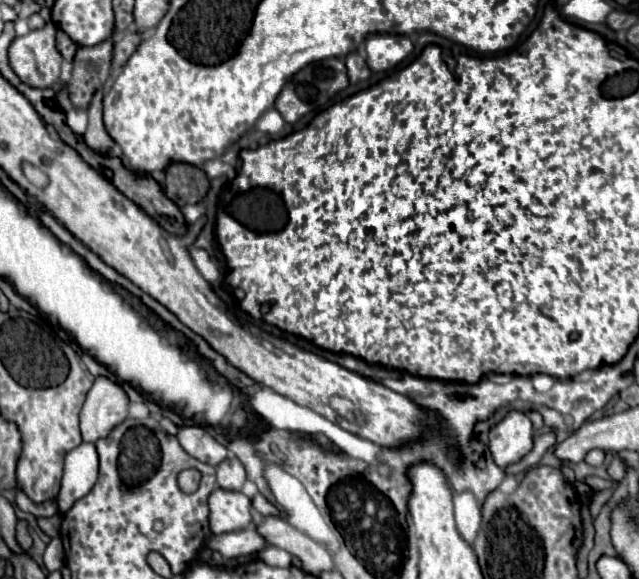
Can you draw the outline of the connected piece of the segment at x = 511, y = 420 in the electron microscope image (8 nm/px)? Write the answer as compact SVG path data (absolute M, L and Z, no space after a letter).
M511 410L489 432L489 448L501 468L519 462L533 448L533 424L525 412Z

